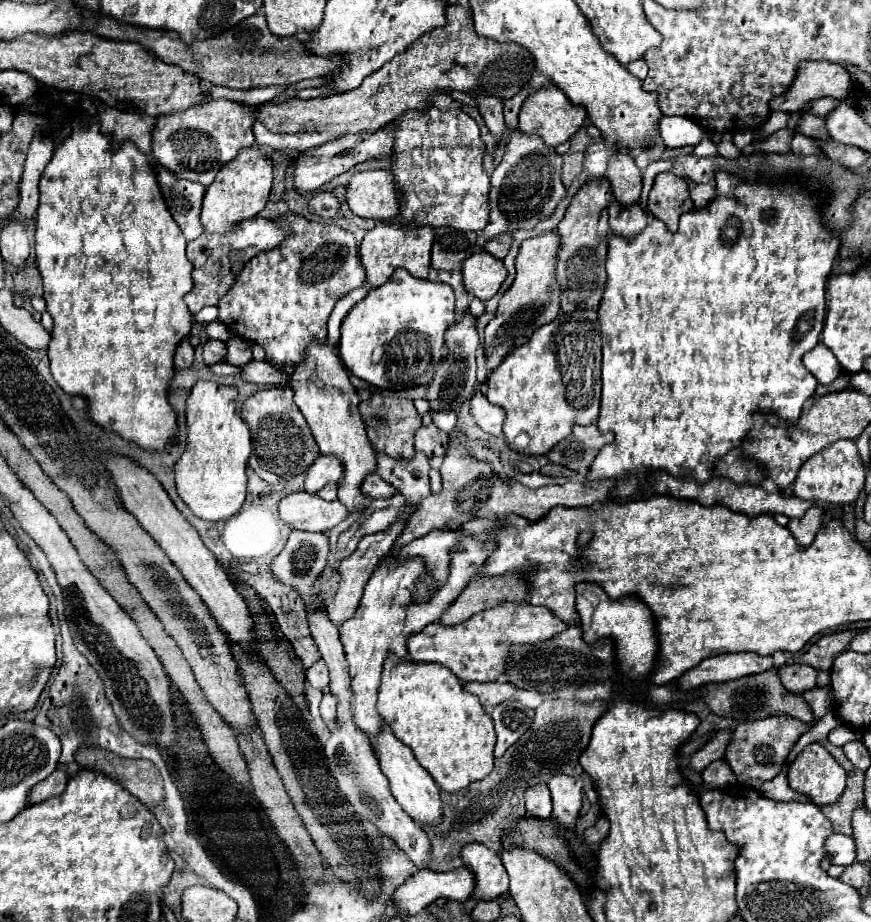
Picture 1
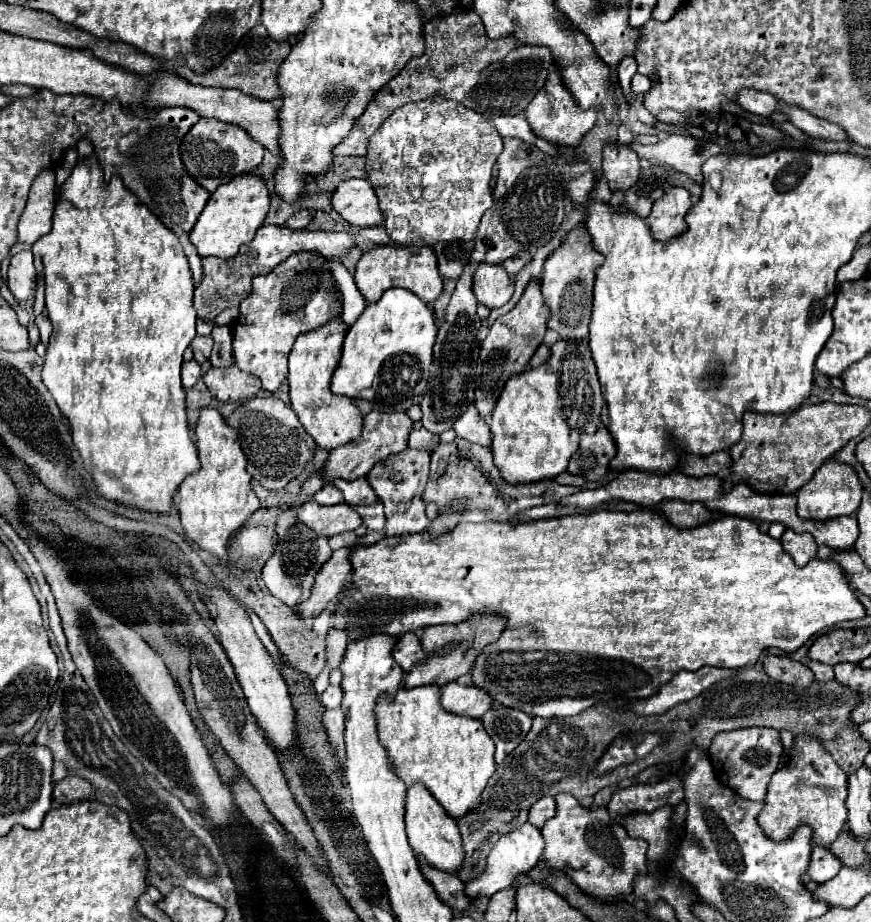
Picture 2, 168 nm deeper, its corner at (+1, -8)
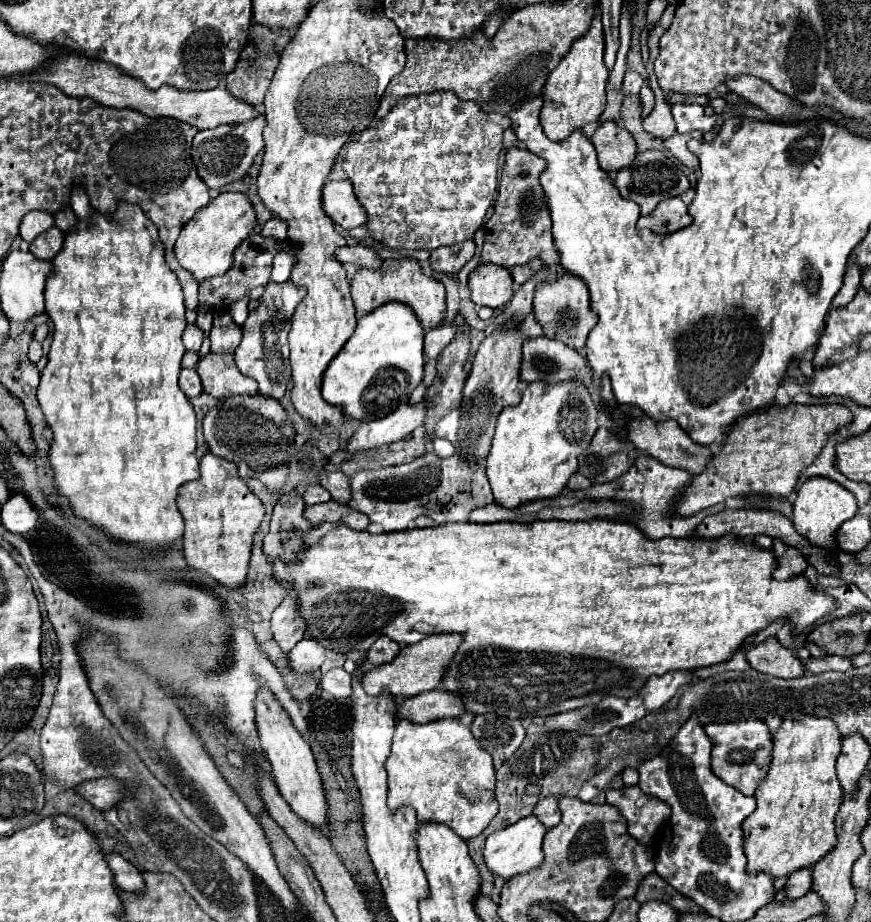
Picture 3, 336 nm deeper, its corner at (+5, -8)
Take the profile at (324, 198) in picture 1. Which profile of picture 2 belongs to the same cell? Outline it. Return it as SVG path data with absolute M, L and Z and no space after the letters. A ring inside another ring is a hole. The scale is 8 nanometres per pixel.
M299 210L295 216L287 220L287 226L293 230L303 230L311 220L313 220L313 214L309 210Z

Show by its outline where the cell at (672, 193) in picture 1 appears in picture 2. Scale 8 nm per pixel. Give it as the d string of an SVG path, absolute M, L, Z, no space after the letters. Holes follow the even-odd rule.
M671 186L659 200L655 200L653 210L647 218L657 240L667 242L685 232L685 214L691 208L689 192L679 186Z

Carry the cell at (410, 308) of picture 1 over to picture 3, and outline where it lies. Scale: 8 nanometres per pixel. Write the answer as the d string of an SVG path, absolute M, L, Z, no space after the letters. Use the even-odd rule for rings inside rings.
M387 302L379 310L373 310L371 314L363 316L357 322L353 336L347 340L341 352L329 362L323 374L323 398L329 404L341 408L345 416L359 422L385 418L397 406L405 404L409 400L409 394L423 380L423 336L425 336L425 330L419 324L413 310L399 302Z

